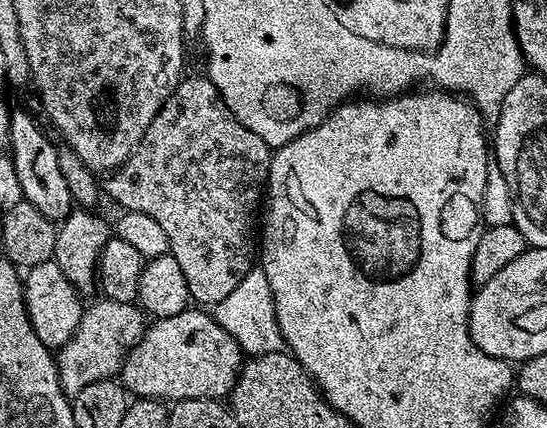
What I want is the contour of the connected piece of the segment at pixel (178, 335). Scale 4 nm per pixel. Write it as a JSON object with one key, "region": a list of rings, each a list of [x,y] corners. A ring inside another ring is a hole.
{"region":[[[187,307],[180,315],[160,317],[153,324],[143,332],[122,362],[120,384],[127,394],[163,403],[201,397],[222,399],[229,394],[238,382],[244,352],[209,312]]]}

